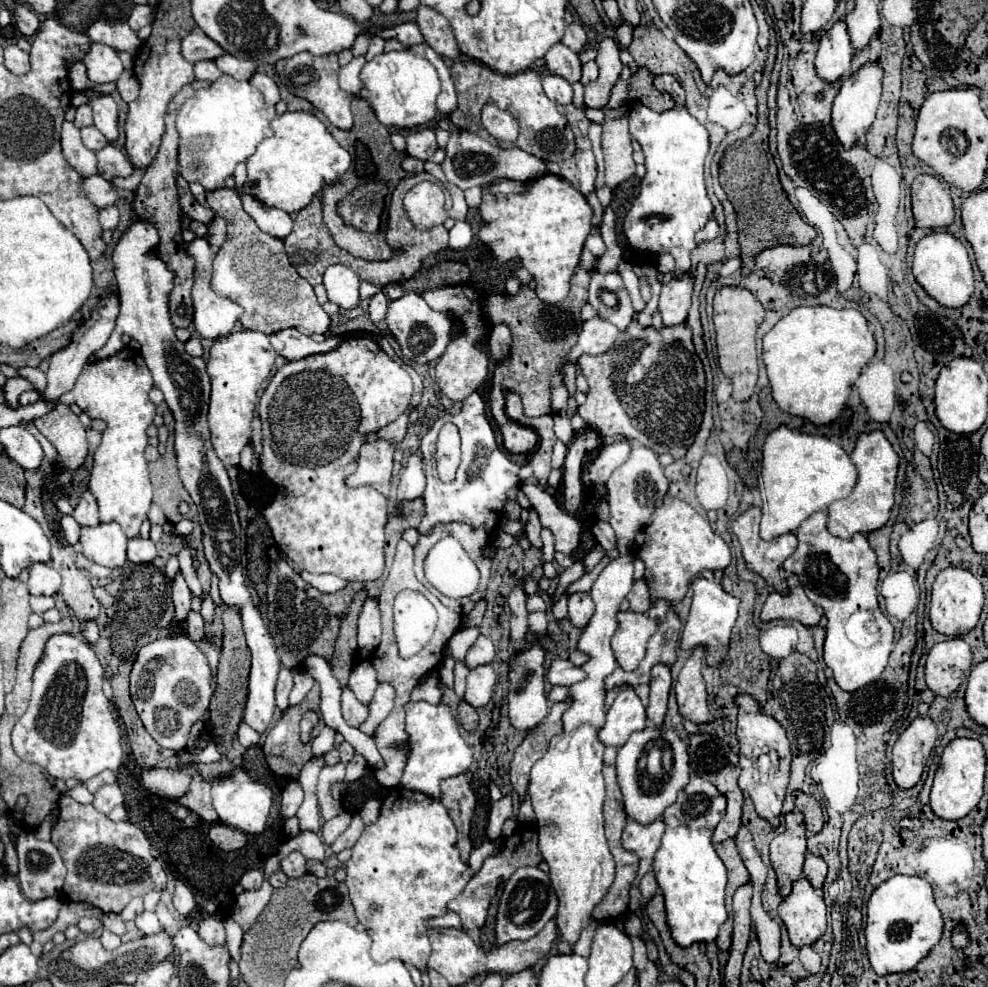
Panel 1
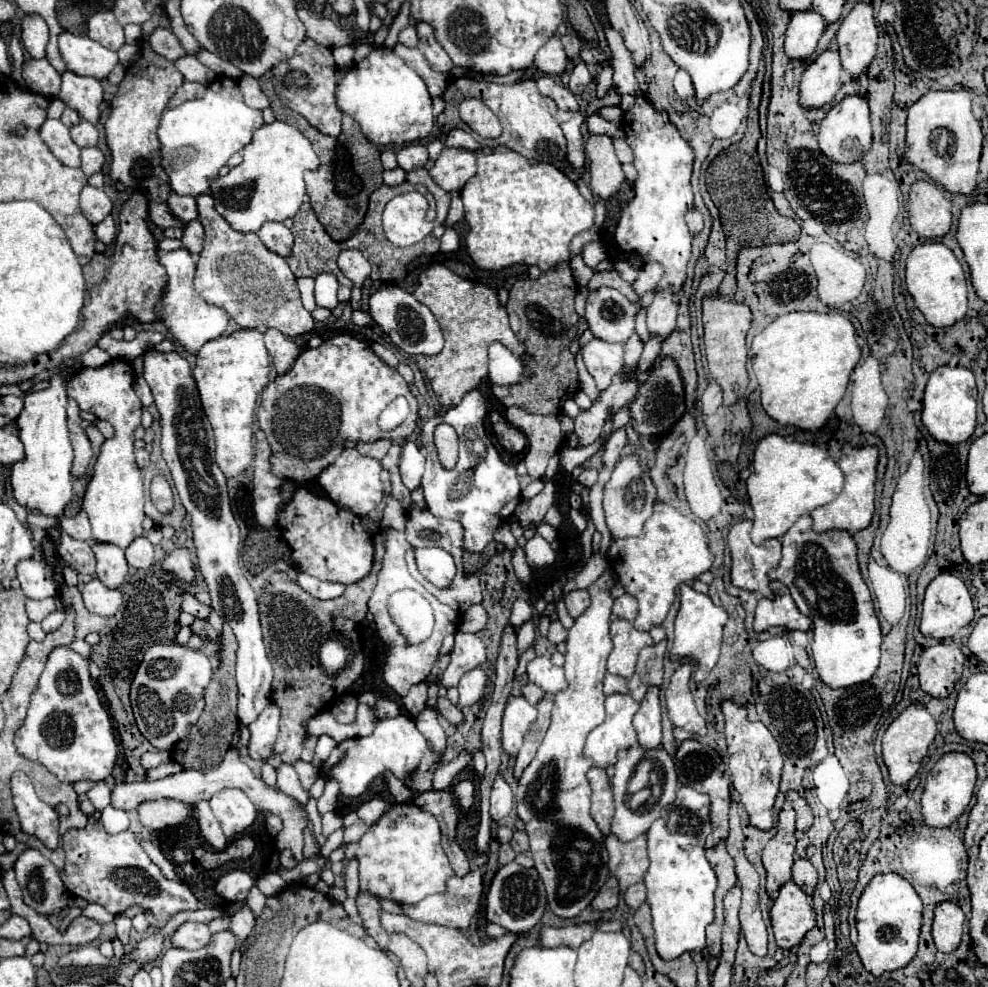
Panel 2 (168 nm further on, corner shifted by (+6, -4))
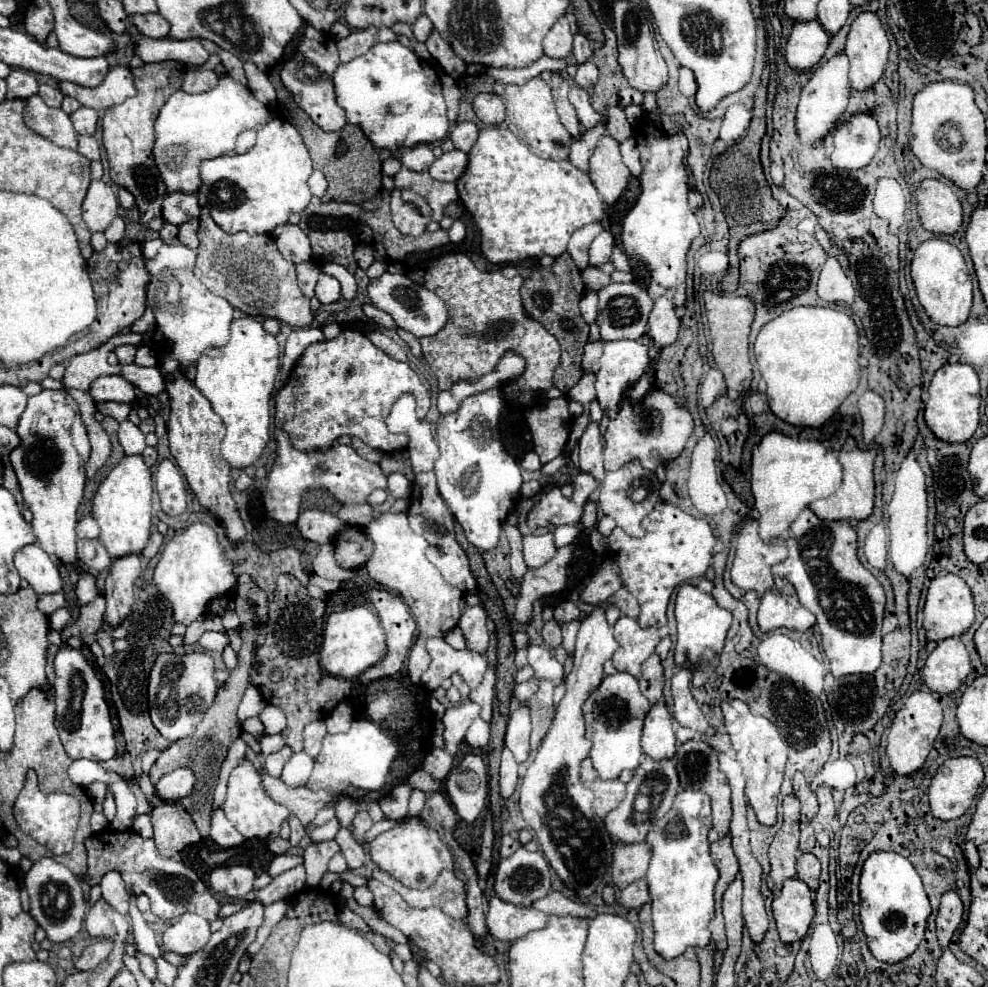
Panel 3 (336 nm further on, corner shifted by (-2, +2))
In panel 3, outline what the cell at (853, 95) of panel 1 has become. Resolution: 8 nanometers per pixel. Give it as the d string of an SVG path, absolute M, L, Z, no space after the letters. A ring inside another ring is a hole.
M855 114L851 120L839 124L839 128L833 134L833 154L831 154L831 164L839 170L859 170L865 168L871 158L875 156L879 148L879 126L877 120L871 114Z

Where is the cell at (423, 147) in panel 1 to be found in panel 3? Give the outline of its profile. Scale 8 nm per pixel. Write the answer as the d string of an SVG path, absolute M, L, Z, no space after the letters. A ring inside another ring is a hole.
M419 144L419 146L413 146L409 150L405 150L405 154L401 156L401 164L409 170L415 170L415 172L423 172L423 170L429 170L429 166L433 164L435 156L433 156L433 150L427 146L427 144Z

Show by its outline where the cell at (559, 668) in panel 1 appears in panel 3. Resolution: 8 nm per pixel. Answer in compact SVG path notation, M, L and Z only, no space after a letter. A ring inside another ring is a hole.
M529 644L527 648L527 662L535 670L535 678L551 680L553 684L559 684L563 680L563 666L555 660L553 652L547 646L535 646Z

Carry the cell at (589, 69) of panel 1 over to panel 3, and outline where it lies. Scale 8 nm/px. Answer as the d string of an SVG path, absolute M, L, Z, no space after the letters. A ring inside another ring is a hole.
M585 62L585 64L579 64L577 66L577 74L575 74L575 84L577 86L581 86L581 88L591 88L591 86L595 86L595 82L597 82L597 76L599 76L599 72L597 72L597 66L593 64L593 62Z

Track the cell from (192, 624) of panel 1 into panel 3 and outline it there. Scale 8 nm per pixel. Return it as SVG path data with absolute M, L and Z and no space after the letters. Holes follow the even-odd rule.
M205 632L199 640L199 644L205 648L205 650L213 650L213 652L223 652L225 646L229 644L229 636L227 632Z

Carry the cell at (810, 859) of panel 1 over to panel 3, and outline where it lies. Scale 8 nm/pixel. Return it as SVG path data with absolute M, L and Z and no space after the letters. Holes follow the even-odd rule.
M799 854L799 858L797 858L797 878L803 880L811 890L817 890L819 874L821 874L819 860L813 854Z

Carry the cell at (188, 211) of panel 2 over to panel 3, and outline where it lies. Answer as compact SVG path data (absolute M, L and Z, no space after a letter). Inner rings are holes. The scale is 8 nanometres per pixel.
M175 192L165 196L163 200L163 220L175 226L185 224L191 218L197 218L201 214L201 208L197 204L195 194L185 194L185 192Z

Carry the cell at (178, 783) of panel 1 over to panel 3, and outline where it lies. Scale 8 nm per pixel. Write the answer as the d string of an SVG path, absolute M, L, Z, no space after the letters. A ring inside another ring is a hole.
M161 804L151 812L153 840L161 856L175 856L185 846L197 844L201 840L191 816L175 804Z

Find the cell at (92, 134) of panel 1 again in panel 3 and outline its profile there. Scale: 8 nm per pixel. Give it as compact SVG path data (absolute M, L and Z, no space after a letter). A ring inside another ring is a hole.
M81 106L71 114L71 122L79 134L93 134L97 130L97 112L93 108Z

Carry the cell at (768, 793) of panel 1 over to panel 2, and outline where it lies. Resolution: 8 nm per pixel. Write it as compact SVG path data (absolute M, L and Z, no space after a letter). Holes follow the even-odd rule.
M731 700L723 702L725 716L725 738L729 746L729 772L733 788L739 792L745 810L749 812L751 824L761 830L773 828L773 802L779 792L783 756L779 752L777 740L765 728L763 722L747 720L747 710Z

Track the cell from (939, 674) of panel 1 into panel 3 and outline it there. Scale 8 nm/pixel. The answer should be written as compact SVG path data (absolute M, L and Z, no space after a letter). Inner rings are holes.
M959 636L941 640L923 668L925 684L939 694L953 694L969 676L971 662Z

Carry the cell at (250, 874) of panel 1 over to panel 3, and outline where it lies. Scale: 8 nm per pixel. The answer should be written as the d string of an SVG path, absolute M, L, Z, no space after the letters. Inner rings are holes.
M219 866L211 872L209 884L215 892L227 894L231 898L243 898L253 890L255 872L249 866Z

